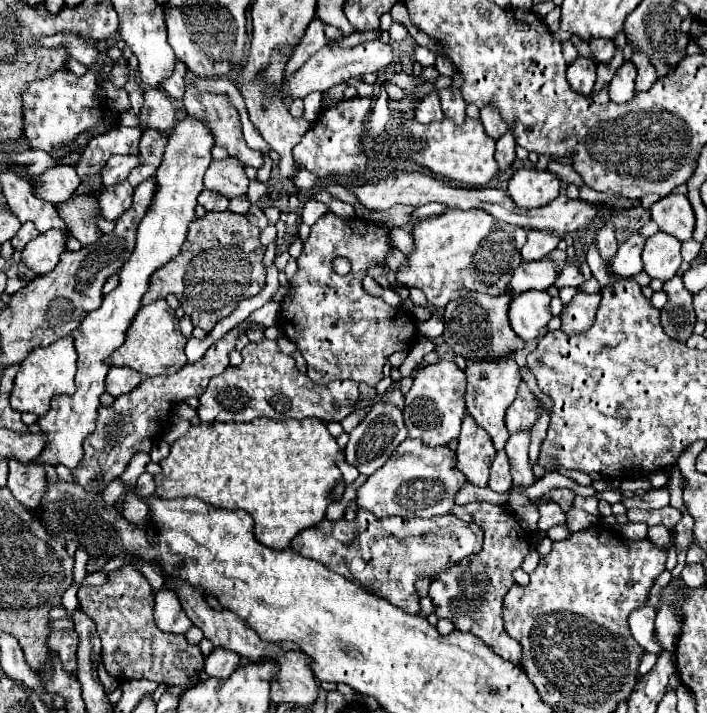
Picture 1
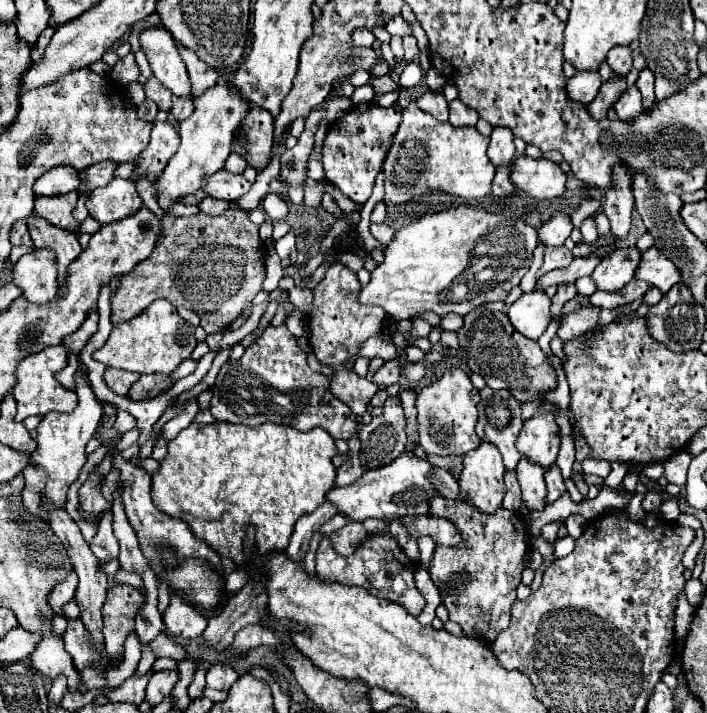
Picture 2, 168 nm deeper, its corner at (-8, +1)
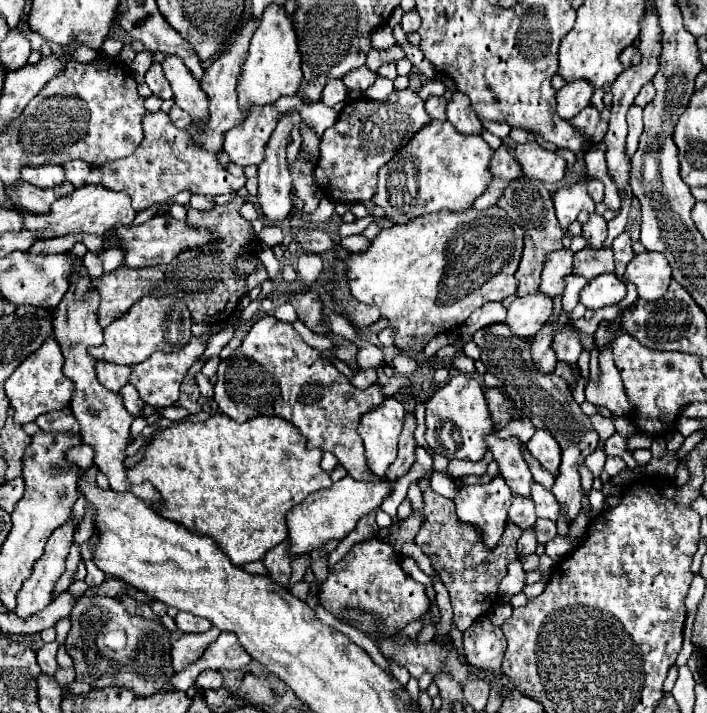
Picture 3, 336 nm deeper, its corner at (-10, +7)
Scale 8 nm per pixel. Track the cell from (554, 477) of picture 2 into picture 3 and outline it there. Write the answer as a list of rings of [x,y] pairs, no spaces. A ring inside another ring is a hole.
[[[522,444],[522,452],[524,452],[524,458],[526,458],[528,466],[530,466],[530,472],[532,472],[534,480],[540,482],[540,484],[544,484],[544,488],[552,488],[552,484],[554,484],[554,476],[552,476],[548,470],[540,468],[540,462],[536,462],[536,460],[528,454],[528,450],[524,448],[524,444]]]

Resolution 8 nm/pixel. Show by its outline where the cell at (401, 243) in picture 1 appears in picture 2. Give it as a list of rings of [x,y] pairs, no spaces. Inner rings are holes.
[[[372,224],[372,226],[370,226],[370,232],[372,232],[372,236],[374,236],[382,246],[386,246],[386,244],[392,240],[392,236],[394,236],[394,230],[392,230],[388,224]]]

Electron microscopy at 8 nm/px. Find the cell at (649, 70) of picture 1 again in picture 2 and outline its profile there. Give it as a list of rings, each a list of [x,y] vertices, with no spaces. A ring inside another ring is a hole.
[[[642,70],[636,80],[636,88],[642,94],[644,110],[648,110],[654,104],[654,74],[650,70]]]

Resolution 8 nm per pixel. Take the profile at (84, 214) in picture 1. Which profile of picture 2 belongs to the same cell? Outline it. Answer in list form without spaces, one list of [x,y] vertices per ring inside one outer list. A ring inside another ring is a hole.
[[[78,192],[50,196],[50,198],[36,198],[34,214],[50,222],[52,226],[76,228],[76,222],[72,218],[72,208],[76,206],[76,202],[78,202]]]

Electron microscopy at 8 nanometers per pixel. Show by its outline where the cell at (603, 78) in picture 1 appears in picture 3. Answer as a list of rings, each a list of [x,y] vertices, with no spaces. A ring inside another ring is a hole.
[[[588,106],[578,116],[574,116],[572,124],[580,128],[584,136],[588,136],[588,140],[596,140],[596,142],[602,142],[606,128],[608,128],[608,122],[600,118],[600,112],[594,106]]]

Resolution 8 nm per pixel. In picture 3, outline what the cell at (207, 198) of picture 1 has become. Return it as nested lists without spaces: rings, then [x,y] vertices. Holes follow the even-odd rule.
[[[192,196],[192,200],[190,200],[190,206],[196,210],[210,210],[210,208],[214,208],[214,204],[216,202],[212,196]]]

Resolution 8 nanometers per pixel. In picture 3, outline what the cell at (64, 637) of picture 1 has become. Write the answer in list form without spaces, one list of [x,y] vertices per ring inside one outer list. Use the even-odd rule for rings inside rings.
[[[106,596],[78,598],[70,620],[72,628],[64,646],[74,660],[78,682],[86,682],[92,688],[120,686],[138,696],[150,696],[168,688],[168,680],[172,676],[172,636],[158,620],[130,616],[116,598]]]

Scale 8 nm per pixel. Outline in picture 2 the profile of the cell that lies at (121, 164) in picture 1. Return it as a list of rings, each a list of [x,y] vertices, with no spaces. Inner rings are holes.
[[[98,162],[98,164],[92,164],[90,168],[86,168],[84,172],[78,174],[78,178],[80,178],[78,194],[92,192],[94,188],[106,186],[106,184],[112,180],[114,170],[116,170],[114,162]]]

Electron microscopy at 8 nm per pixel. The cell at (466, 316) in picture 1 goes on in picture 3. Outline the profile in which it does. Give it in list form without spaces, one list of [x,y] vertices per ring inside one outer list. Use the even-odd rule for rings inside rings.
[[[504,322],[490,324],[480,328],[472,340],[482,350],[480,360],[484,362],[486,370],[494,374],[498,380],[502,380],[504,390],[508,396],[514,398],[516,406],[522,410],[524,416],[532,420],[536,428],[548,428],[556,442],[562,448],[562,464],[556,476],[556,484],[552,486],[552,494],[560,504],[564,504],[564,512],[568,520],[574,520],[580,512],[580,498],[582,498],[582,486],[580,486],[580,464],[588,454],[592,454],[598,446],[598,434],[590,422],[590,418],[580,410],[578,402],[572,398],[572,392],[568,390],[568,384],[564,378],[552,374],[542,374],[540,368],[536,368],[536,362],[532,360],[532,342],[528,338],[514,336],[510,328]]]

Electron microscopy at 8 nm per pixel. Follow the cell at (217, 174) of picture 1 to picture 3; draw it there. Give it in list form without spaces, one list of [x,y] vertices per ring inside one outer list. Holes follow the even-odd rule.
[[[162,110],[144,114],[144,140],[132,156],[116,160],[112,164],[104,164],[100,168],[104,172],[102,184],[106,188],[126,192],[132,198],[132,206],[138,212],[152,204],[166,202],[182,190],[190,190],[190,194],[218,196],[238,192],[246,182],[244,176],[232,176],[226,168],[222,168],[216,156],[208,156],[208,152],[192,148],[192,144],[188,144],[186,130],[174,128],[170,116]]]

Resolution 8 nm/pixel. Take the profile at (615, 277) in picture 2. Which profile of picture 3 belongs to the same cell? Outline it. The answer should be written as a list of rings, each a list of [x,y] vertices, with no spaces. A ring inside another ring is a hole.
[[[614,272],[600,274],[592,278],[580,292],[580,302],[586,308],[598,310],[602,306],[612,306],[626,296],[626,286],[616,278]]]

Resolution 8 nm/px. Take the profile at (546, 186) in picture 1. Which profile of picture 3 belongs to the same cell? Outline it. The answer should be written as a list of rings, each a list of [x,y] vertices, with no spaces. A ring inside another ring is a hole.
[[[536,142],[518,144],[514,148],[514,158],[518,160],[522,168],[522,176],[526,178],[534,178],[548,184],[556,184],[564,178],[566,160],[556,152],[548,152],[540,148]]]

